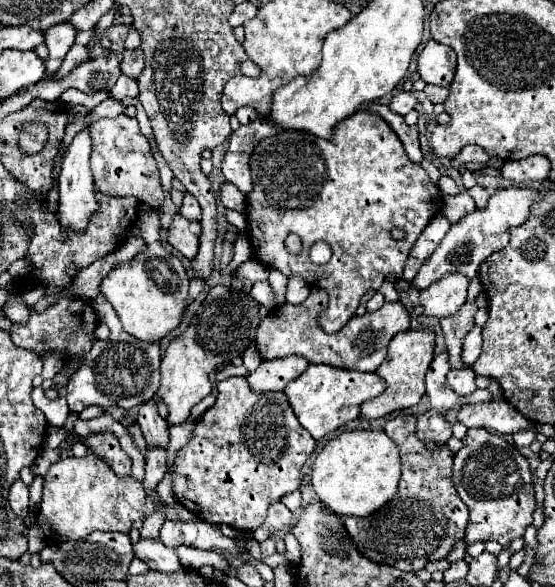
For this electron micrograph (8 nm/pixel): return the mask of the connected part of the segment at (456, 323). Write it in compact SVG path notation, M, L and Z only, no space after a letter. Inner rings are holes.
M473 278L469 284L469 296L467 302L459 308L457 314L453 316L445 316L441 318L441 330L447 342L447 352L451 356L451 366L453 368L465 368L465 364L461 362L461 342L467 336L467 332L473 328L473 316L477 312L475 306L475 296L481 292L481 282L479 278Z

